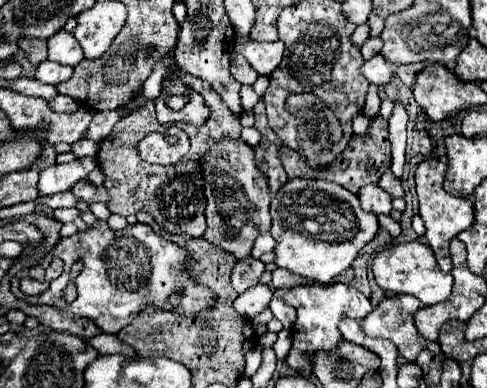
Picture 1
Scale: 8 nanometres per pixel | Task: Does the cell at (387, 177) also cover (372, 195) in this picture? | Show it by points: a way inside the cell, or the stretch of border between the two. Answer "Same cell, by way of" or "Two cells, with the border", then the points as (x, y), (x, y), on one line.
Two cells, with the border (378, 185), (380, 186), (380, 188), (383, 188), (386, 192), (388, 192), (388, 194), (390, 194), (390, 196), (393, 199)

